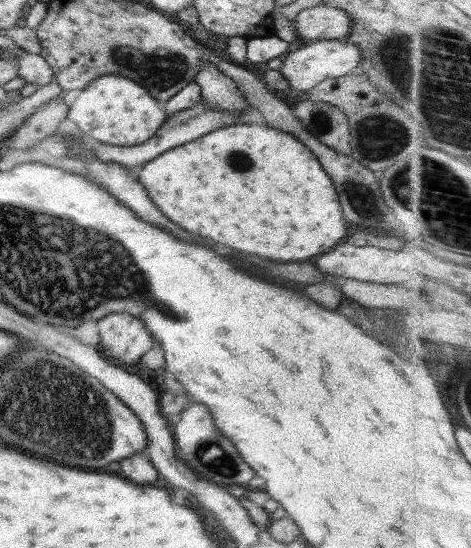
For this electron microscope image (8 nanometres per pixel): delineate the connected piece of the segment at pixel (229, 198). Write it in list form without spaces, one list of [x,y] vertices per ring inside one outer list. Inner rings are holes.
[[[235,122],[221,126],[185,146],[177,146],[149,160],[137,180],[171,222],[187,232],[207,236],[241,252],[273,260],[305,260],[329,252],[349,235],[335,186],[323,172],[319,160],[313,158],[307,147],[297,142],[293,135],[266,125]]]

